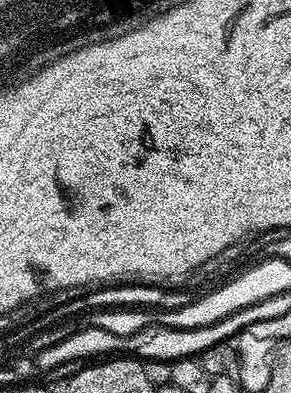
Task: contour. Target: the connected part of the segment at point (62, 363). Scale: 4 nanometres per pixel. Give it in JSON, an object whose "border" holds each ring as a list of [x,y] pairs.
{"border":[[[168,327],[141,328],[130,336],[119,336],[107,333],[103,328],[86,329],[83,333],[75,334],[71,339],[63,339],[65,343],[51,345],[37,353],[40,362],[43,363],[43,372],[51,373],[56,367],[65,367],[68,363],[80,364],[82,361],[93,361],[98,357],[136,357],[147,361],[151,355],[177,355],[177,351],[190,351],[193,356],[201,353],[204,347],[212,348],[215,344],[214,333],[178,333],[177,330]]]}

